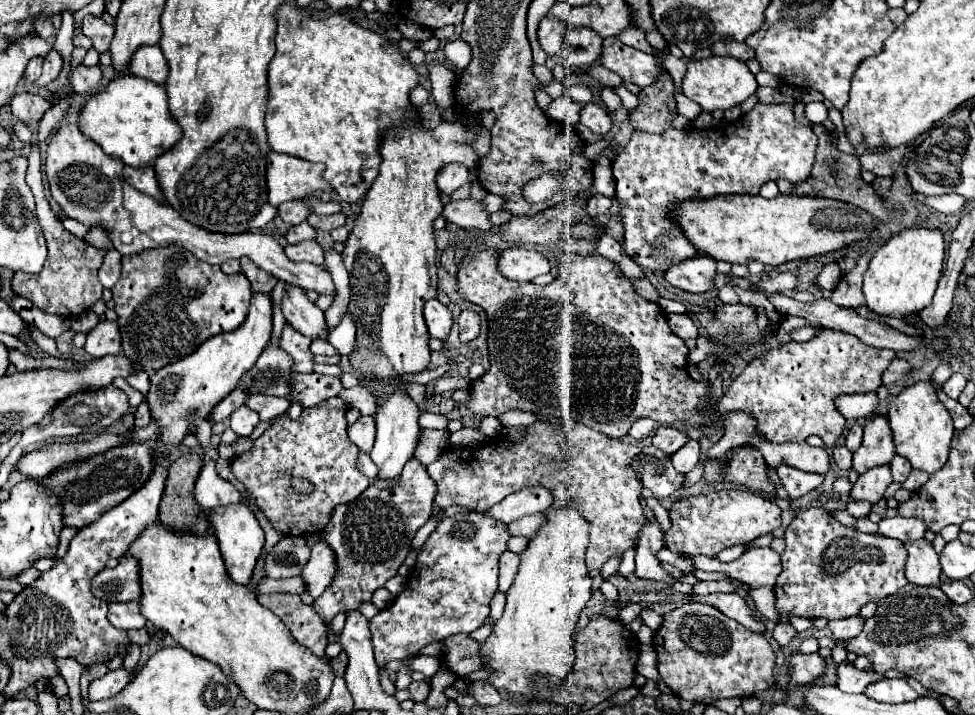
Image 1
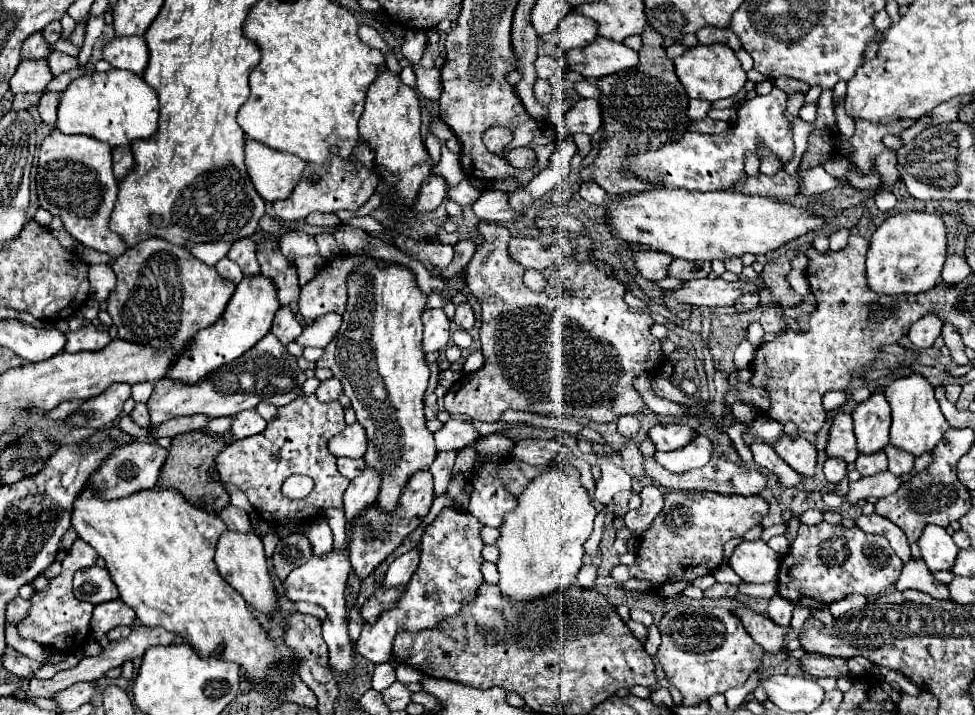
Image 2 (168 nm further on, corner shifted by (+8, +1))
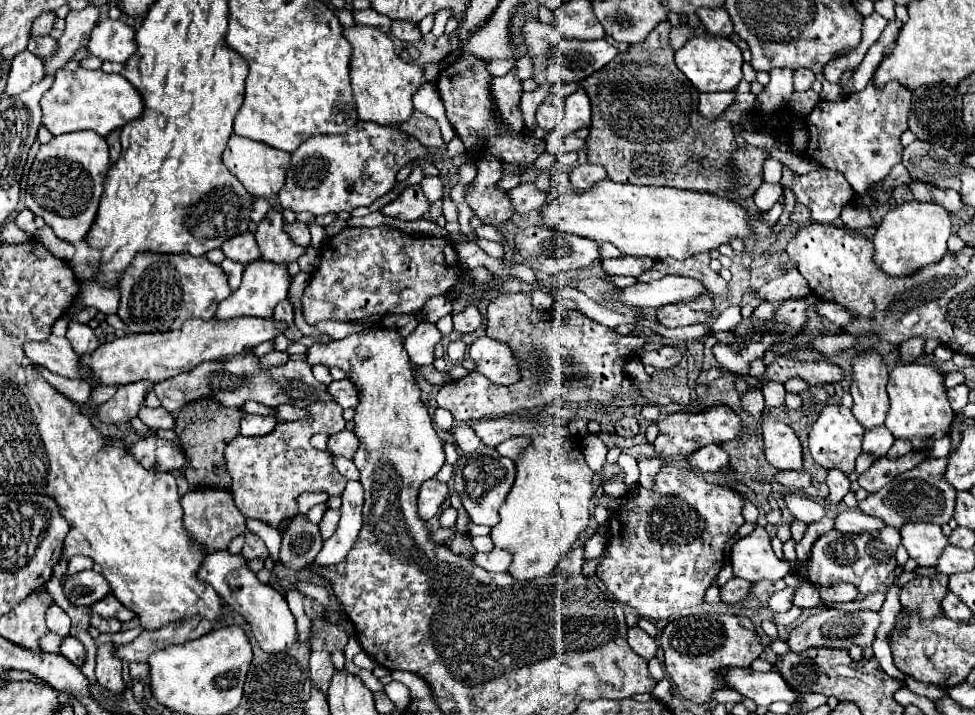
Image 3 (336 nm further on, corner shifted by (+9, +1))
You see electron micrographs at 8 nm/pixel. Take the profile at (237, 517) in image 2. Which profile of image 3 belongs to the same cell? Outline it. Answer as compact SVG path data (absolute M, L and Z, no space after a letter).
M245 531L243 533L243 537L245 537L245 545L243 545L243 551L241 551L241 555L245 557L245 559L257 559L257 557L263 557L263 559L267 559L269 557L269 551L267 551L267 547L265 547L265 543L253 533L253 531Z

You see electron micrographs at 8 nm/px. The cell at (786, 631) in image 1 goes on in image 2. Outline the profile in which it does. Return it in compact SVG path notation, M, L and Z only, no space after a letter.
M774 595L770 599L770 605L768 605L768 617L778 623L778 625L790 625L790 619L792 619L792 603L788 603L788 599L784 599L782 595Z

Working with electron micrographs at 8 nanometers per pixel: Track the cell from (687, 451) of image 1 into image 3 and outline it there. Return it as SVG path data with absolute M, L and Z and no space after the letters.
M707 445L699 451L693 451L687 457L689 469L691 471L701 471L701 473L707 473L707 471L713 473L713 471L717 471L719 467L723 467L727 463L729 463L729 457L719 445Z

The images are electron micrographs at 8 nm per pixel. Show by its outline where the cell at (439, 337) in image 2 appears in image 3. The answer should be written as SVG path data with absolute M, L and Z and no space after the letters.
M421 321L417 325L417 329L405 339L405 349L409 353L409 359L421 367L421 365L431 365L433 363L433 351L435 345L441 343L443 333L437 329L435 323L429 321Z

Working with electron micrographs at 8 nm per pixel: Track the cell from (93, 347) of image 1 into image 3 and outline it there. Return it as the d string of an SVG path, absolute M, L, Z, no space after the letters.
M77 321L69 323L67 339L69 339L69 343L71 343L71 347L75 349L77 355L91 353L101 345L101 341L95 337L93 329L89 325L83 325L83 323L77 323Z

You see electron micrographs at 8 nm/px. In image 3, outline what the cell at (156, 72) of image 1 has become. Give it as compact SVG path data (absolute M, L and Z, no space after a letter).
M99 21L91 31L87 51L103 61L127 63L135 55L135 29L123 21Z

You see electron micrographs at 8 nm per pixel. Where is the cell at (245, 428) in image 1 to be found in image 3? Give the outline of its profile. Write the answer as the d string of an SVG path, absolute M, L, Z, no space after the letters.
M245 415L241 419L241 435L247 437L261 437L273 431L277 425L275 417L265 417L265 415Z

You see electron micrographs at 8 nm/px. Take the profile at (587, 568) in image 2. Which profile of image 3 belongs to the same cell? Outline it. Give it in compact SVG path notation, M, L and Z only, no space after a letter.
M595 533L591 539L587 539L585 545L583 545L585 563L593 561L593 559L599 559L603 555L603 551L605 551L605 545L607 545L607 541L599 533Z

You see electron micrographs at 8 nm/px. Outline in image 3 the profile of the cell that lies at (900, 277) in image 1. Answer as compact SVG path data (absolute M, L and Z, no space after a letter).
M909 201L891 209L873 235L873 263L889 277L907 277L927 265L935 265L947 253L947 239L951 235L949 213L935 203Z

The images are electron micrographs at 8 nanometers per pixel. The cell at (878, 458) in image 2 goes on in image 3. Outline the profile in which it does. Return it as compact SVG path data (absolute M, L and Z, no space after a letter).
M883 425L883 427L875 427L871 431L865 431L863 437L863 453L873 455L875 459L881 459L887 455L889 447L893 445L895 437L891 435L891 431Z

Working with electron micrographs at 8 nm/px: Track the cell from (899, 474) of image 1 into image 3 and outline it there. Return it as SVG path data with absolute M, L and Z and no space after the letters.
M897 439L897 441L891 445L891 451L887 451L887 457L889 457L889 459L897 459L897 457L901 457L901 455L907 455L911 449L913 449L911 443L907 443L907 441L903 441L903 439Z

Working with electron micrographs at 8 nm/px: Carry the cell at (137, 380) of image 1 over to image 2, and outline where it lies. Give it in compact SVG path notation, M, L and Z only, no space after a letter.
M136 383L136 385L132 385L132 399L136 401L136 403L146 403L148 399L150 399L150 395L152 395L152 383Z

